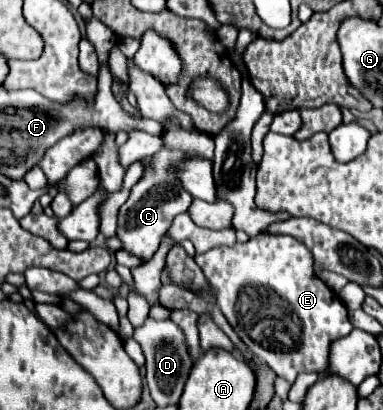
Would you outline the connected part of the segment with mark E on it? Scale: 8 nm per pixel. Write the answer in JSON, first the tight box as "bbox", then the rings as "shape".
{"bbox":[195,236,353,384],"shape":[[[255,236],[247,244],[237,242],[231,248],[197,254],[195,262],[215,288],[217,306],[231,328],[261,362],[289,384],[301,372],[325,372],[331,342],[353,330],[347,308],[327,284],[317,280],[309,250],[293,236]]]}

